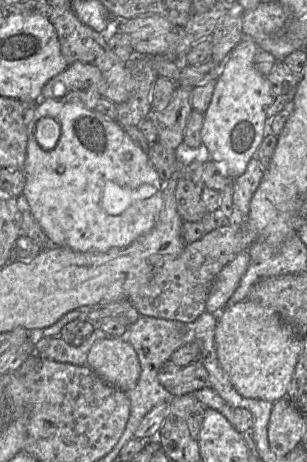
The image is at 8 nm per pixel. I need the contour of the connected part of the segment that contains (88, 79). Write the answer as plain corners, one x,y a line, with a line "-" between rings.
75,62
45,84
40,100
79,98
87,108
95,109
102,98
99,92
101,82
102,73
98,67

